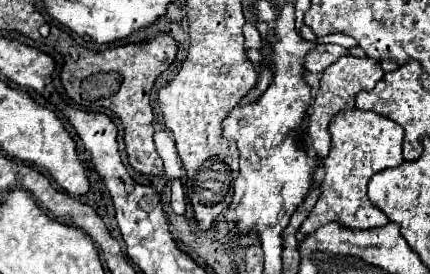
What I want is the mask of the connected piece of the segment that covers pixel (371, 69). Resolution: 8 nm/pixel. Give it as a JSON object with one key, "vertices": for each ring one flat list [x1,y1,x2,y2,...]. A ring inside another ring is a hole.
{"vertices":[[344,55,342,59,338,59,336,63,332,63,322,79,320,79,320,89,316,91,316,97,312,101,312,109,308,115,308,141,314,149,314,153,318,157,326,157,328,149,330,149,330,133,328,133,328,123,330,119,344,109,354,109,354,97,358,91,372,91,376,87,376,83,382,79,384,71,380,67,378,61,370,59,370,57,352,57,352,55]]}

